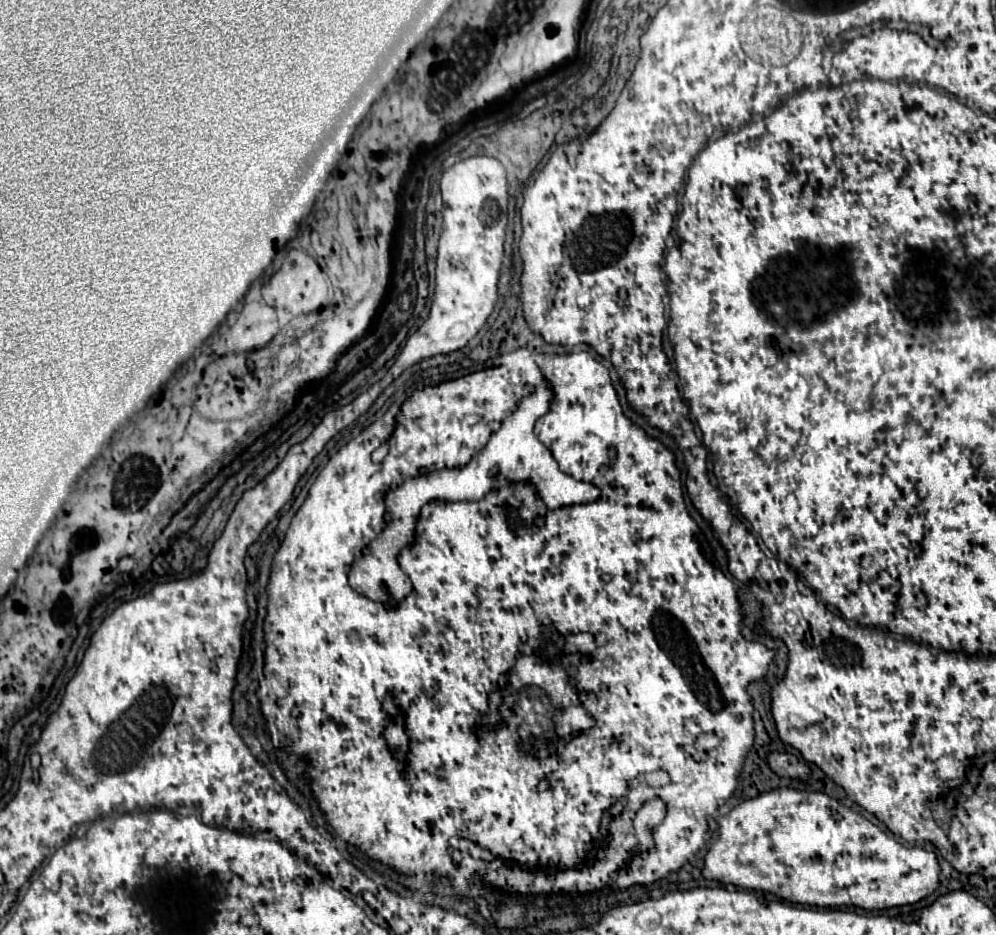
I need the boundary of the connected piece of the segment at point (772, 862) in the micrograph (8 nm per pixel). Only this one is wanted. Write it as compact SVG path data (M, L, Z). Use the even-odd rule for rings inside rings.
M775 789L755 799L743 801L731 813L717 819L719 839L705 855L703 877L725 885L769 891L791 903L807 903L817 907L853 905L861 909L889 909L913 905L931 895L939 885L939 863L931 851L921 847L907 849L893 837L883 833L871 821L857 815L853 809L839 805L825 793Z

